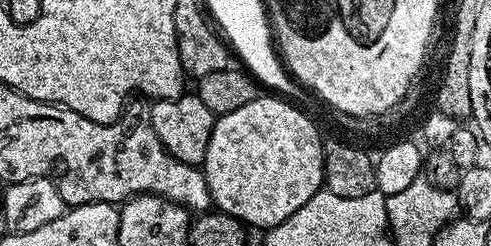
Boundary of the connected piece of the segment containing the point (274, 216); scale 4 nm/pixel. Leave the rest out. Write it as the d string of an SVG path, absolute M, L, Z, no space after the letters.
M259 94L247 102L247 106L239 106L239 110L231 110L214 119L203 171L213 199L212 207L216 211L231 214L250 229L268 230L279 226L279 222L287 222L287 218L291 218L291 214L295 214L303 202L322 191L325 182L325 144L312 118L304 116L296 106L296 103L277 94Z

